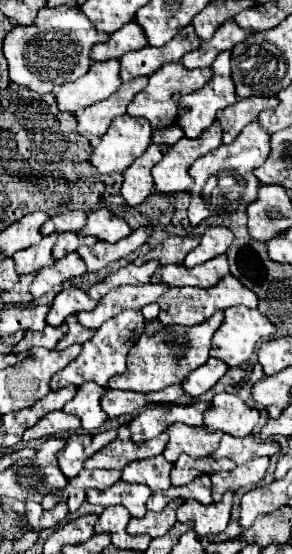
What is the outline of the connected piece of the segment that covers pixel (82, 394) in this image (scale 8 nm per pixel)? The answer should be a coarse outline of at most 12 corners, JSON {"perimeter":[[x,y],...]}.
{"perimeter":[[77,387],[63,411],[79,417],[85,431],[107,421],[99,403],[103,387]]}

